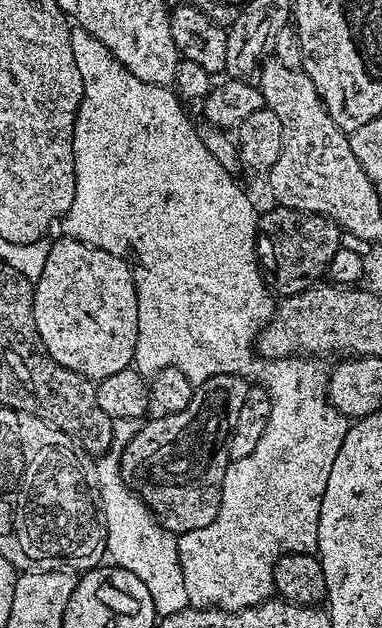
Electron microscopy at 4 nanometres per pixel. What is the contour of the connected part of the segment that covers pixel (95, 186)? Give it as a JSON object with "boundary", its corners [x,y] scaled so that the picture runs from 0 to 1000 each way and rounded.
{"boundary":[[[196,41],[186,46],[191,67],[191,92],[202,92],[202,111],[212,111],[217,154],[207,180],[196,189],[191,207],[191,239],[196,240],[196,307],[191,328],[181,328],[173,344],[160,352],[162,366],[194,382],[223,385],[246,395],[275,398],[343,422],[343,435],[353,444],[359,462],[359,551],[353,553],[351,584],[393,602],[419,586],[461,586],[474,596],[503,602],[539,602],[568,596],[610,596],[649,607],[673,608],[675,616],[694,619],[709,635],[709,650],[720,656],[720,713],[673,713],[652,723],[657,732],[657,771],[584,771],[579,806],[568,825],[547,831],[547,838],[526,838],[526,844],[495,844],[466,855],[474,909],[484,920],[487,944],[497,960],[516,968],[584,968],[594,975],[618,975],[634,968],[660,968],[691,962],[723,947],[715,908],[723,892],[754,885],[762,879],[822,881],[835,871],[830,863],[830,831],[840,825],[840,793],[851,787],[851,768],[861,768],[861,748],[872,748],[872,729],[882,729],[882,717],[893,717],[893,704],[903,704],[903,691],[914,680],[911,664],[895,662],[866,645],[851,623],[859,594],[825,592],[827,575],[814,570],[749,567],[741,573],[691,573],[662,553],[670,535],[688,518],[709,508],[725,484],[715,467],[688,447],[688,435],[678,424],[678,409],[668,406],[668,377],[678,373],[681,339],[668,338],[668,325],[636,307],[618,282],[576,264],[537,239],[526,220],[516,220],[516,207],[505,191],[490,186],[482,161],[448,140],[424,140],[408,134],[359,124],[254,61],[236,57],[220,45]]]}

